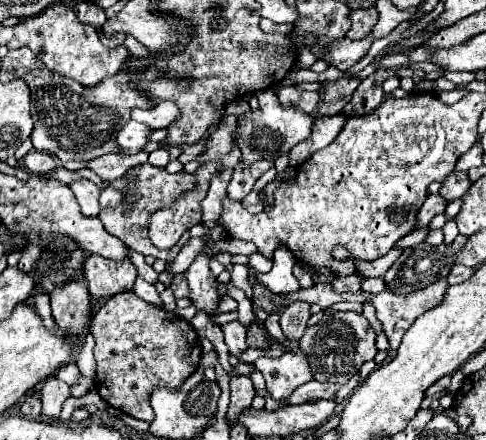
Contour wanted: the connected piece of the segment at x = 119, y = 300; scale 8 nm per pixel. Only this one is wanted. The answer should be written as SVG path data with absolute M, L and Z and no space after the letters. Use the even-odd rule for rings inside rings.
M121 293L107 299L93 315L89 331L95 337L97 393L111 407L147 423L155 419L149 405L153 389L179 389L201 361L201 343L191 323L143 301L135 293Z

